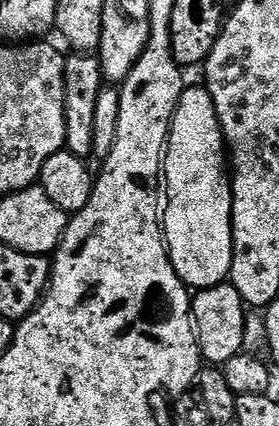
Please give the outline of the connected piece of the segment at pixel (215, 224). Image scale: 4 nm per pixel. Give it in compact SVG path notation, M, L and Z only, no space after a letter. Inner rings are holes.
M205 86L183 87L180 102L170 123L170 135L166 142L164 157L164 215L160 223L166 238L166 251L183 284L191 290L211 288L223 283L229 277L234 257L232 238L232 202L230 193L231 177L228 175L228 149L224 143L222 127L212 102L212 94Z

